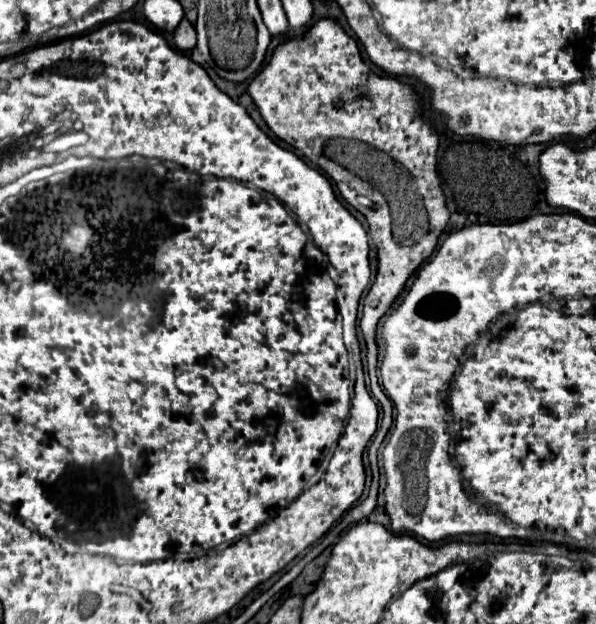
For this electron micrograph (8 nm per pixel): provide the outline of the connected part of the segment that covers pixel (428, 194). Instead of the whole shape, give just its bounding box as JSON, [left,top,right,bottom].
[248,19,450,600]

